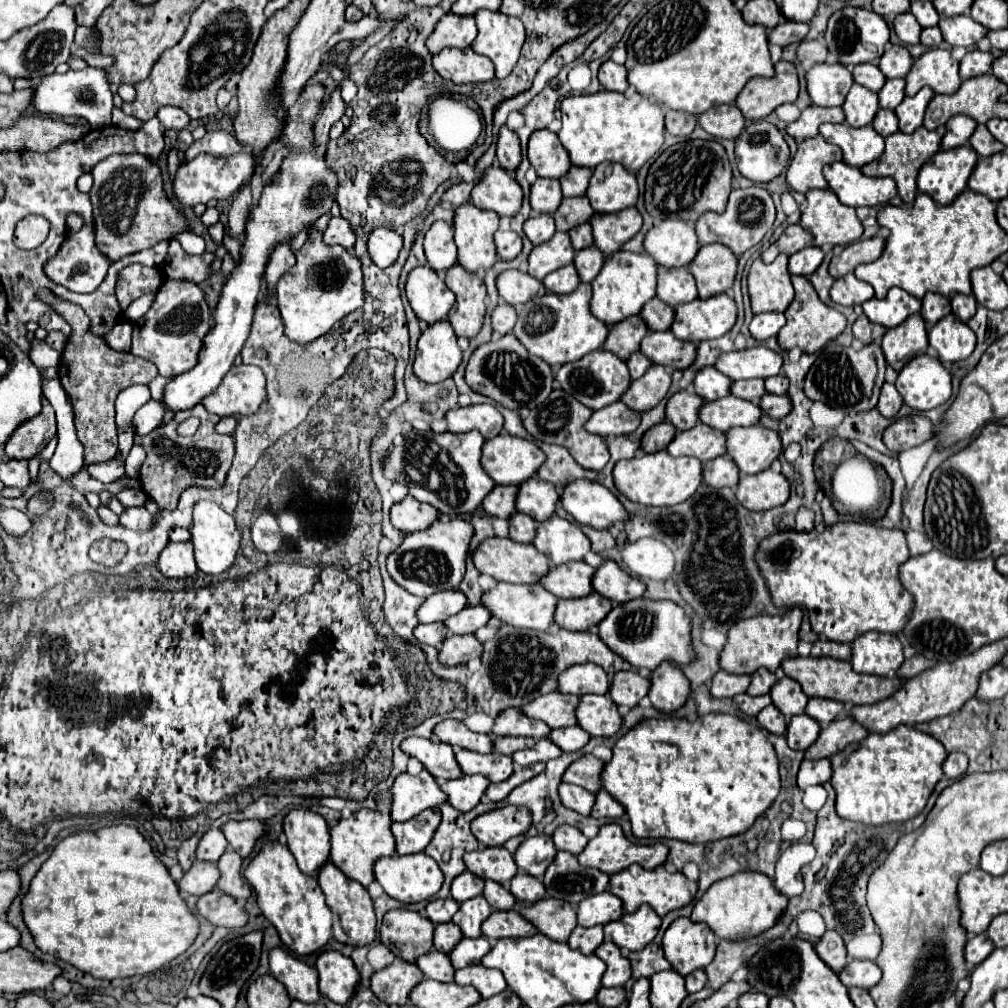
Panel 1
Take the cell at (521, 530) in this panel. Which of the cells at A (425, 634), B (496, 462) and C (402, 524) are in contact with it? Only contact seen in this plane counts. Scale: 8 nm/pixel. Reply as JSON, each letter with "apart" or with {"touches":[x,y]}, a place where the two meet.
{"A":"apart","B":"apart","C":"apart"}

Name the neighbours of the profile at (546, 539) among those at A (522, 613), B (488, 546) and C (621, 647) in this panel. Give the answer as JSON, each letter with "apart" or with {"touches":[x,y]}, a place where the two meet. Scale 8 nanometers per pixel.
{"A":"apart","B":{"touches":[542,553]},"C":"apart"}

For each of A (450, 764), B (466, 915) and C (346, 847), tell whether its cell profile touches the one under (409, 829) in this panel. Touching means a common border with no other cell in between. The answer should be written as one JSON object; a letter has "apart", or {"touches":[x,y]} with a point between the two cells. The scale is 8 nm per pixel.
{"A":"apart","B":"apart","C":{"touches":[393,837]}}

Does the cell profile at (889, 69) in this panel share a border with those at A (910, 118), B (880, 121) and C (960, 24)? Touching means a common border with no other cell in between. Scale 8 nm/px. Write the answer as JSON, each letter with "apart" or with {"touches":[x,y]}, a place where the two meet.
{"A":"apart","B":"apart","C":"apart"}

